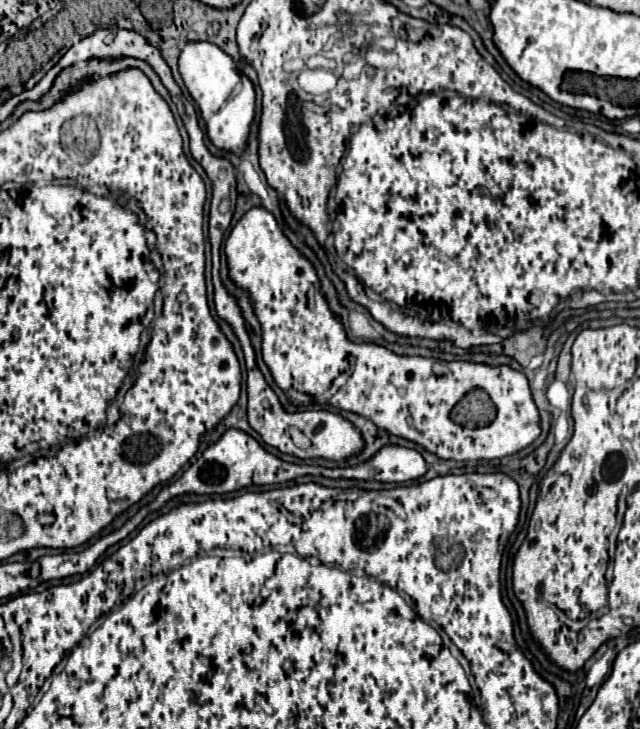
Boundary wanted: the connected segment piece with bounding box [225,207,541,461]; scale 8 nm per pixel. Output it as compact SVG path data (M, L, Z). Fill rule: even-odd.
M253 207L239 219L227 237L225 255L229 279L253 301L253 311L263 333L261 355L283 393L297 389L319 399L333 385L335 377L345 373L349 365L355 365L349 381L339 387L329 403L337 409L353 411L371 419L379 429L413 441L439 459L501 459L519 453L541 435L539 409L531 397L527 377L511 367L399 357L375 343L351 343L345 337L343 325L331 315L327 301L321 295L313 265L287 241L277 227L275 217L267 209ZM311 289L315 299L313 311L309 307ZM449 413L457 425L449 419Z

